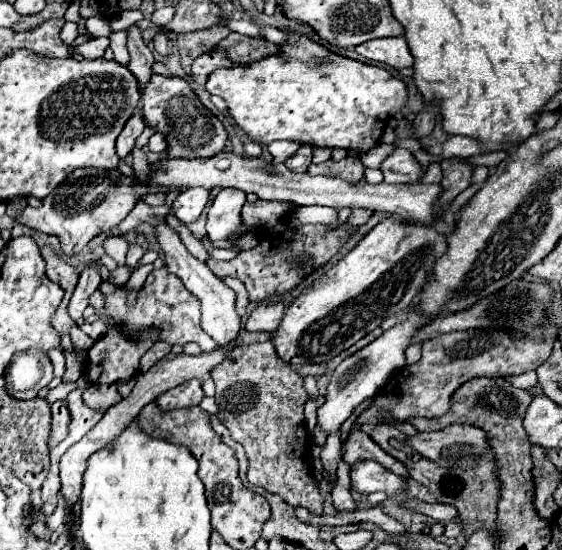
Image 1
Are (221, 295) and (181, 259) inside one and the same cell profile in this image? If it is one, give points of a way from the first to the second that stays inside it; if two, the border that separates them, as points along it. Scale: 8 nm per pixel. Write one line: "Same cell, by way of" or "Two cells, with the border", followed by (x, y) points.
Same cell, by way of (192, 262)

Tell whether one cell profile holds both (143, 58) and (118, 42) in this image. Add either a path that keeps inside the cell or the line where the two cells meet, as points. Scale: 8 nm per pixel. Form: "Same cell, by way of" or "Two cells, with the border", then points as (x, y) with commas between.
Two cells, with the border (127, 33), (127, 47), (130, 55), (130, 61), (128, 62), (127, 66)

